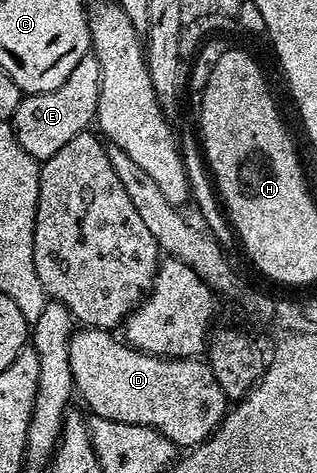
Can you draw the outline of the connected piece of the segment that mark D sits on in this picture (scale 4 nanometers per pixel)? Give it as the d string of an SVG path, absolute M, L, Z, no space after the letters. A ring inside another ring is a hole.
M79 327L70 338L70 370L74 379L74 391L91 409L93 415L108 418L112 422L128 422L148 426L164 438L171 440L179 449L189 450L195 444L207 440L222 422L228 411L228 401L216 374L202 358L175 358L153 356L136 350L125 339L114 337L113 331L105 328Z

